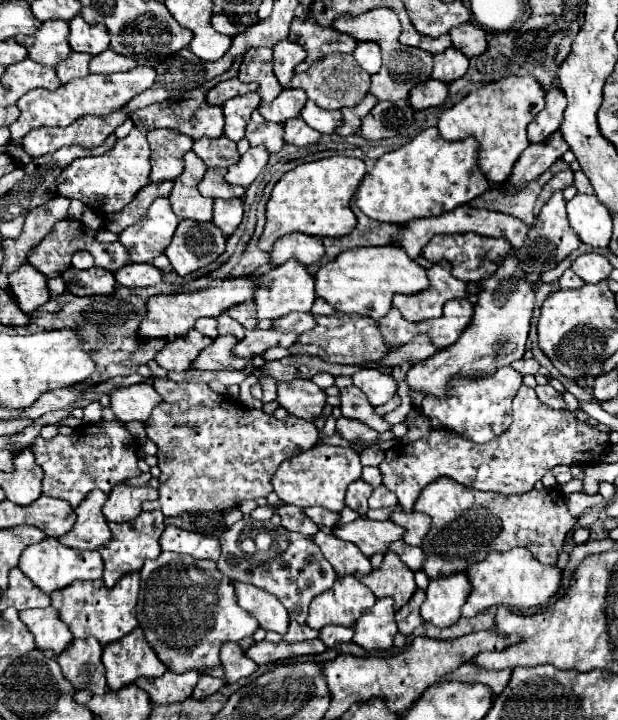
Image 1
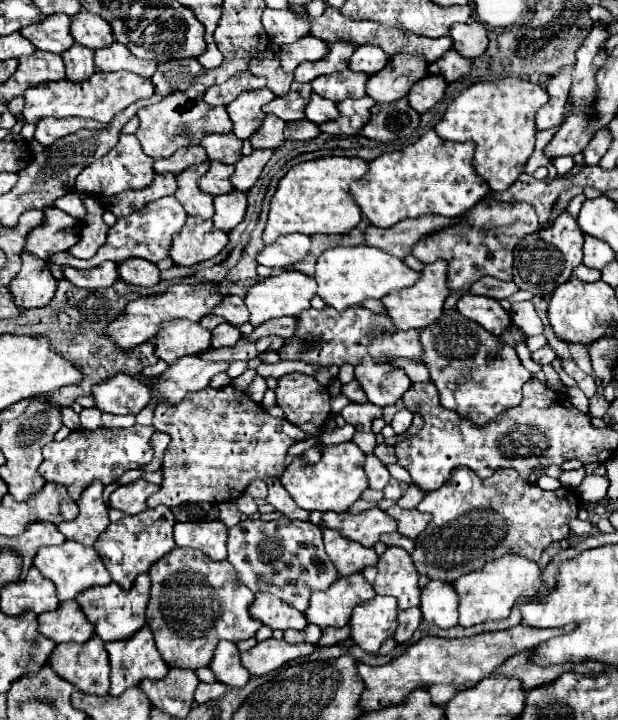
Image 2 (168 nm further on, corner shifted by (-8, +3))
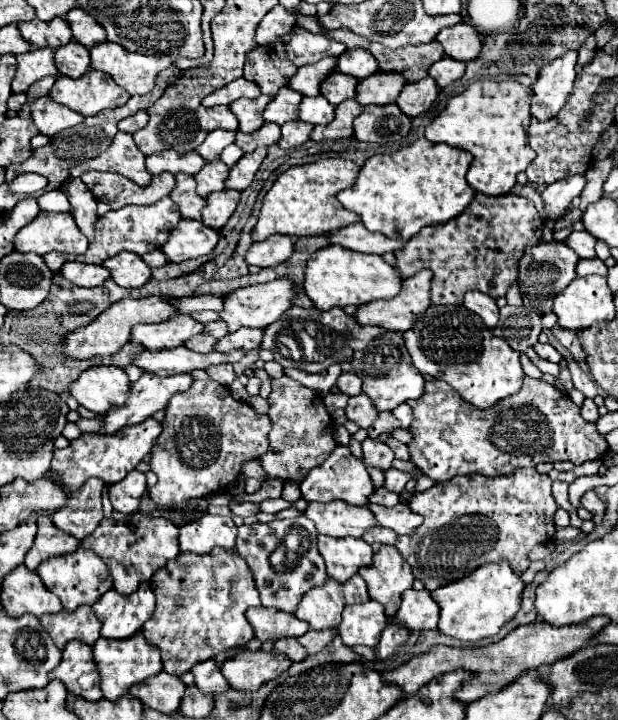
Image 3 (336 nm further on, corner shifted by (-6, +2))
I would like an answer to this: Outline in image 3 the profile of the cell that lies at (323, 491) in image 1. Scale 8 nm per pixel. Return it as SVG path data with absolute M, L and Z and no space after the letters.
M337 446L331 456L323 462L323 466L317 466L311 470L301 484L301 494L307 502L331 502L331 500L343 500L353 506L365 506L369 502L369 496L375 492L375 486L363 466L361 460L357 460L347 446Z

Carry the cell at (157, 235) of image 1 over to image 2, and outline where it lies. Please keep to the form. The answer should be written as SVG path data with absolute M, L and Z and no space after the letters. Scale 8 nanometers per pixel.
M163 197L159 201L147 203L141 211L135 211L127 219L119 219L113 227L109 227L107 243L103 247L99 247L95 257L75 259L69 253L57 253L55 257L51 257L51 263L61 263L61 265L77 267L77 269L91 269L91 267L101 265L103 261L121 263L121 261L131 259L131 257L141 257L141 259L147 259L151 263L159 263L161 259L169 257L171 241L179 233L179 229L183 227L185 219L187 219L187 213L183 211L181 203L175 197Z

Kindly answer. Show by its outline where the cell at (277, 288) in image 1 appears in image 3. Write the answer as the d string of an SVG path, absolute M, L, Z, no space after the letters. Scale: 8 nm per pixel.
M277 278L273 282L265 282L265 284L255 284L255 286L245 286L245 288L237 288L229 294L223 296L223 310L219 312L221 320L227 322L229 332L239 330L241 326L247 328L265 328L269 324L273 324L277 318L281 318L281 314L291 308L291 298L297 294L299 290L287 280L287 278Z

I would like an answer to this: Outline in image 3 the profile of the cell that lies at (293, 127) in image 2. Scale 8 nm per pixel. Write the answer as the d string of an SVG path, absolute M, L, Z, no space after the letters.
M295 120L295 122L285 122L281 126L281 138L277 142L279 148L295 148L295 146L301 146L309 140L309 134L311 134L313 126L309 126L307 122L301 122L301 120Z

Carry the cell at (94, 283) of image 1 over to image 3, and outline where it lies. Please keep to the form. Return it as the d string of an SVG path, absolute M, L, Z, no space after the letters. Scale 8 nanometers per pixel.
M65 262L65 266L61 268L61 274L69 282L73 282L77 286L85 286L85 288L101 286L109 278L107 268L93 266L93 264L83 264L83 262Z

